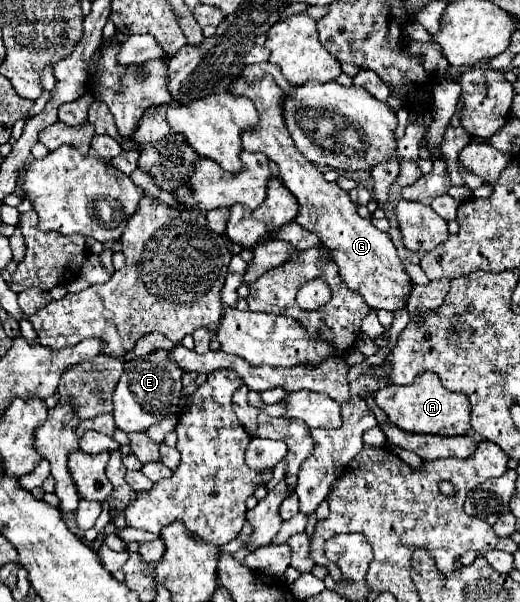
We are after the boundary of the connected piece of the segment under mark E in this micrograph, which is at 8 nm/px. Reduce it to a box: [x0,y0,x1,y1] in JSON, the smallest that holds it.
[113,349,183,433]

